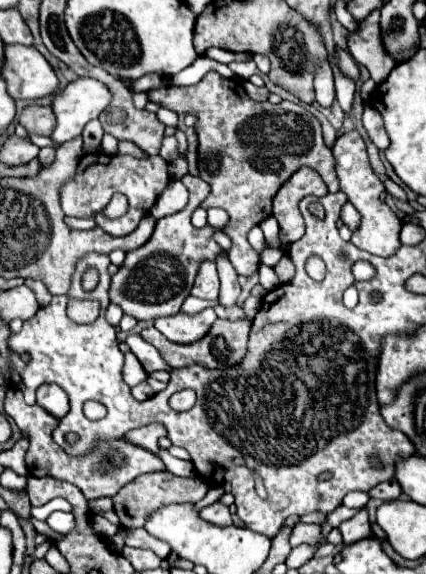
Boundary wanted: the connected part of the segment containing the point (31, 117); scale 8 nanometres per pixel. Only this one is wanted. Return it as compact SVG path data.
M27 106L19 116L19 124L29 134L49 136L53 132L53 126L55 126L55 114L47 106Z

